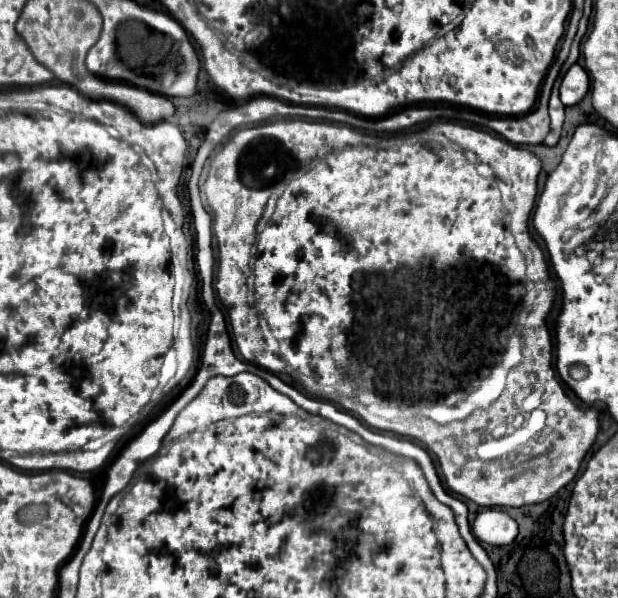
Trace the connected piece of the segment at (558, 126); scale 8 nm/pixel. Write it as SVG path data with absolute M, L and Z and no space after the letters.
M558 84L552 90L548 110L550 110L550 132L548 132L546 140L544 140L544 144L554 146L558 142L558 138L560 138L560 130L562 130L562 122L564 122L564 104L558 98Z

